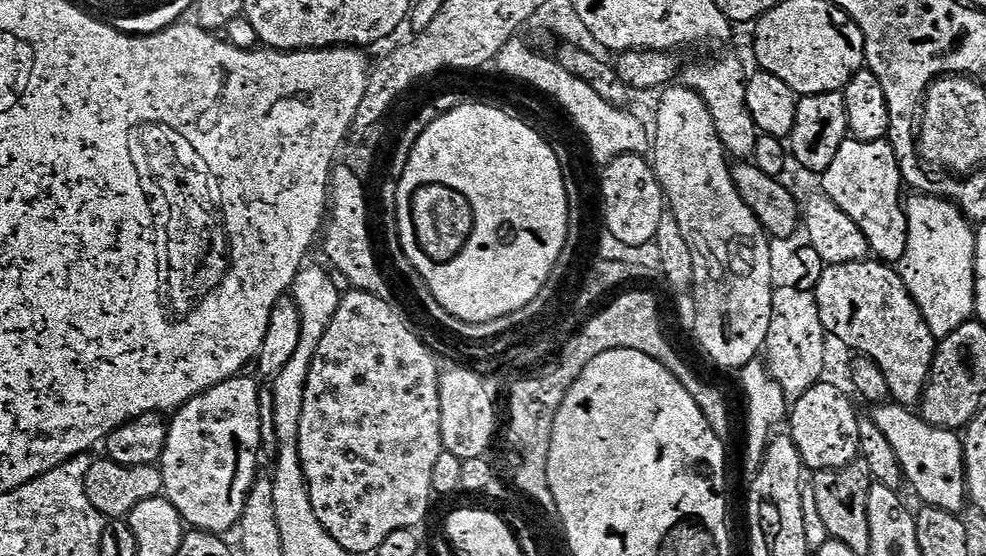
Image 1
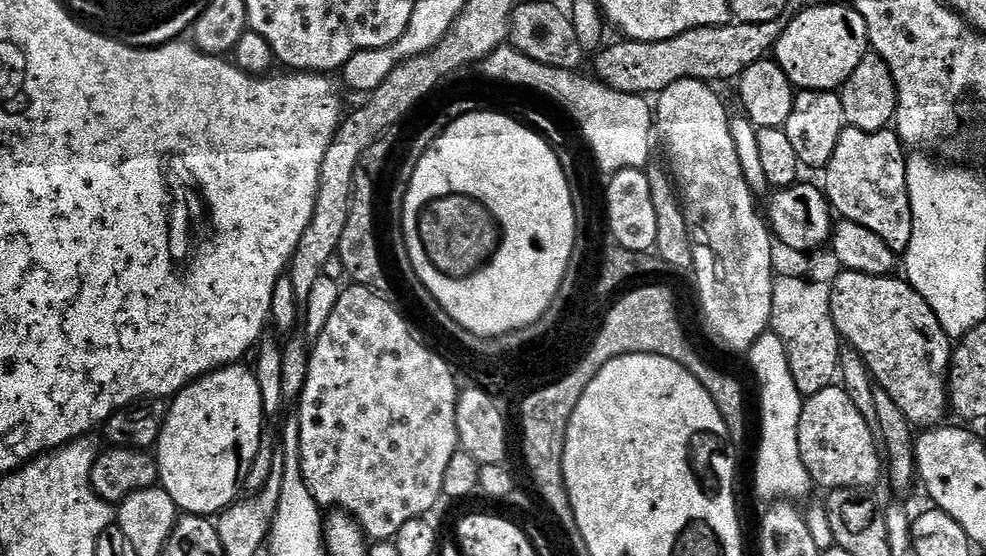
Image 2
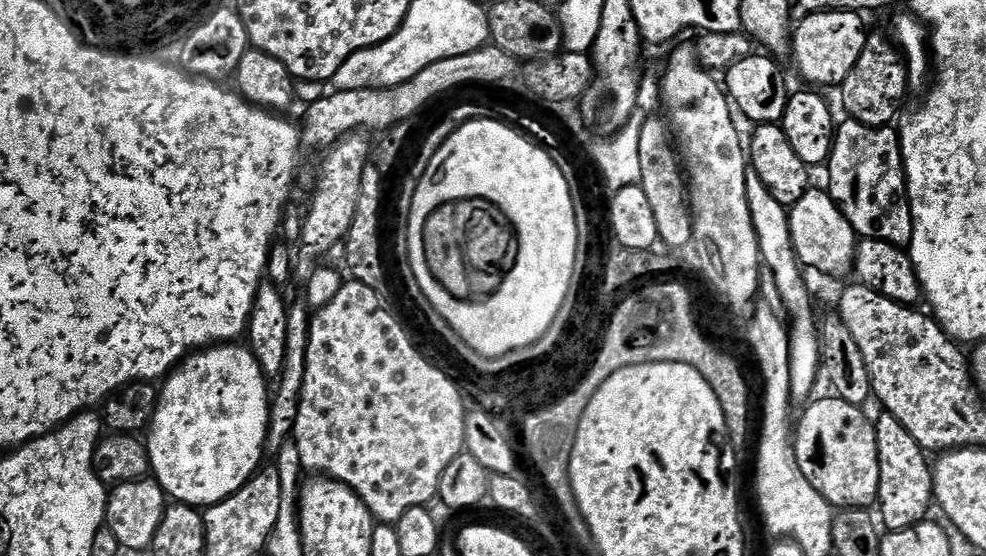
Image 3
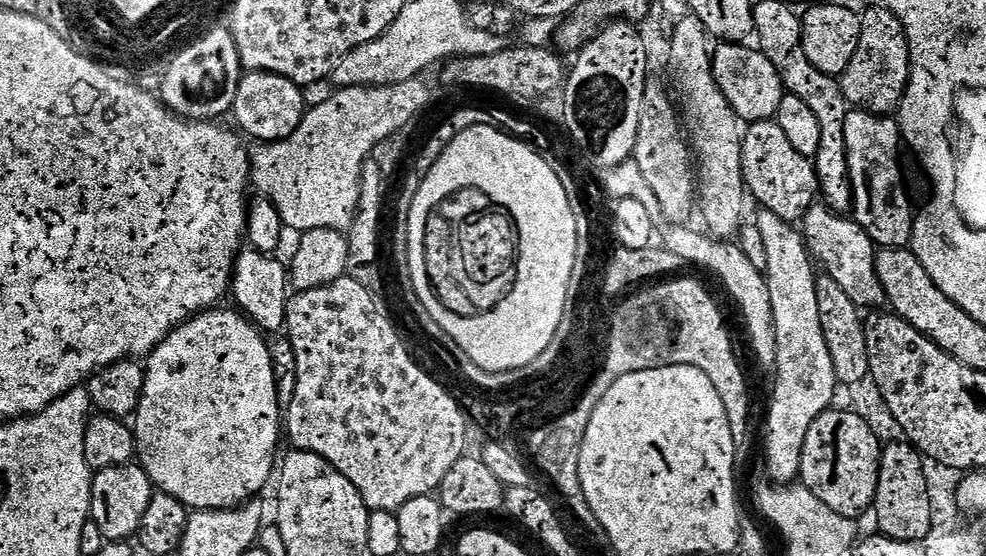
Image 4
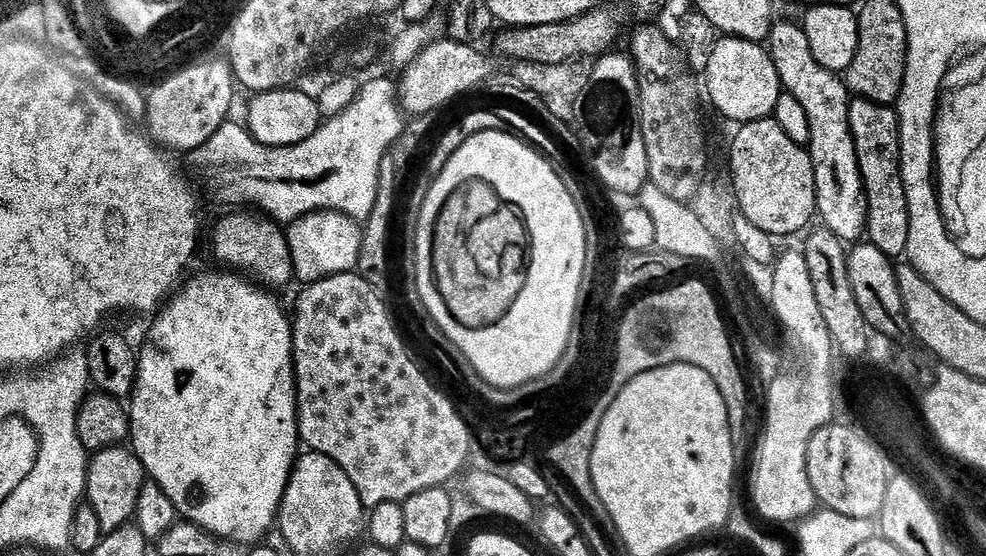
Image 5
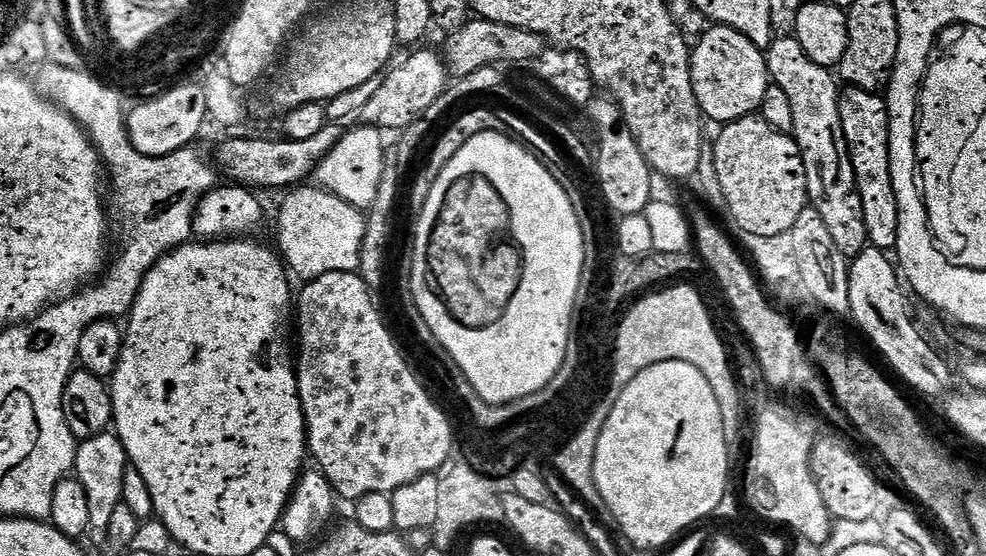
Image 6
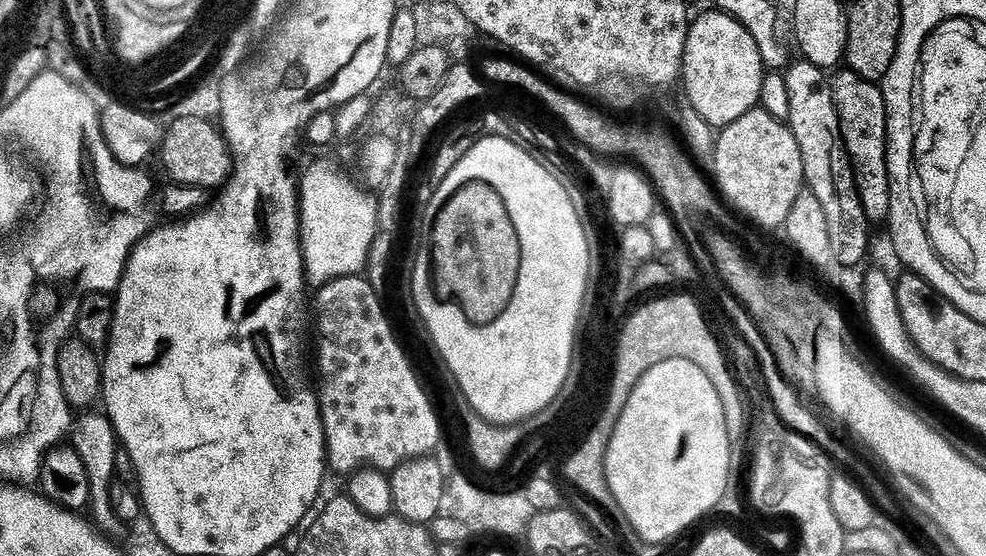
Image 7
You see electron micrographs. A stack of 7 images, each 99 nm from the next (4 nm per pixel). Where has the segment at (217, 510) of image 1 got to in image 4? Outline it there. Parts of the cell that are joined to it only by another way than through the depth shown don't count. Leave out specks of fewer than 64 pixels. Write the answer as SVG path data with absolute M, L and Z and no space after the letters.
M217 306L209 308L207 312L200 312L192 319L180 324L179 327L160 343L146 360L146 386L142 392L142 402L138 406L134 417L134 431L136 434L136 446L138 449L138 463L146 470L146 474L152 479L153 485L159 491L178 498L189 510L204 509L214 511L216 509L238 509L249 500L259 497L268 479L273 479L274 469L278 464L276 447L282 440L282 400L280 404L280 392L276 389L276 364L272 361L272 352L268 349L265 333L260 330L244 312L235 307L224 308Z

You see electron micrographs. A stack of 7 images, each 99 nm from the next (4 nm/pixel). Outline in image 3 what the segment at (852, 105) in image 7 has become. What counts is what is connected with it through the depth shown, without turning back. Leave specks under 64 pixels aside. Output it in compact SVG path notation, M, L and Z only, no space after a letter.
M851 118L835 129L832 155L826 161L828 184L826 191L842 210L857 237L890 242L896 248L907 249L912 242L912 207L908 201L908 181L904 179L904 159L900 153L900 134L895 127L871 128Z

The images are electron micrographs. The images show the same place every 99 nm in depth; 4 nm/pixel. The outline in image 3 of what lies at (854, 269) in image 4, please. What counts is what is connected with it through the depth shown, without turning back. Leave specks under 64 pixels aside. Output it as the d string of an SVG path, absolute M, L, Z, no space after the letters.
M809 187L798 202L791 205L788 226L796 256L805 269L825 272L828 276L844 276L853 271L856 263L858 237L842 210L823 187Z

